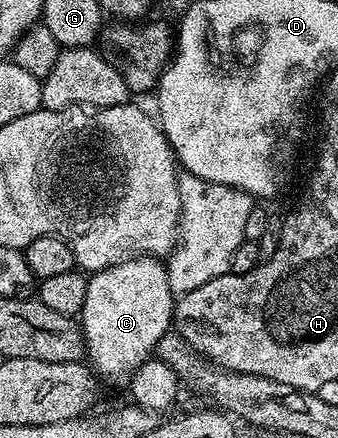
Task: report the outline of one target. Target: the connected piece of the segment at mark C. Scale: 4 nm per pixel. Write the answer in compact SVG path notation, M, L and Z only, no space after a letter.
M127 258L88 278L86 304L82 304L78 325L84 331L87 361L97 375L112 382L131 379L136 369L153 357L156 345L173 322L174 295L170 292L168 267L161 259Z

